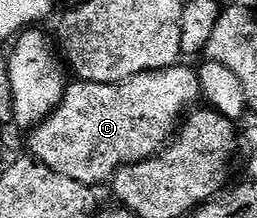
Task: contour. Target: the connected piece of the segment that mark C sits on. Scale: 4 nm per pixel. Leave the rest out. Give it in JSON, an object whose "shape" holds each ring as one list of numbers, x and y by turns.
{"shape":[[177,64,166,70,139,74,130,80,114,84,73,81,65,92,59,108,31,131,31,157,62,176,70,176,70,180,78,180,82,184,96,188,99,187,99,182,107,183,111,180,122,167,160,153,169,139,177,133,185,115,202,98,199,73,193,67,191,70,184,65]]}

